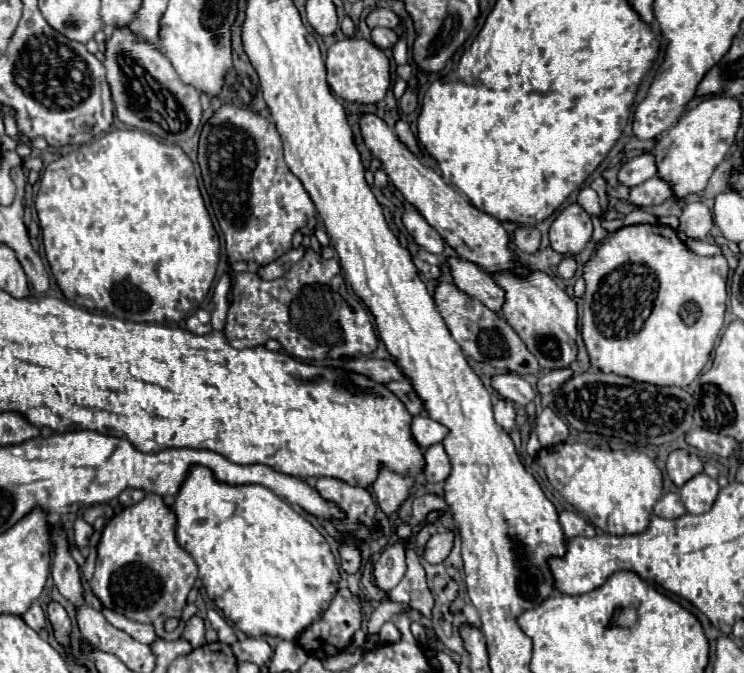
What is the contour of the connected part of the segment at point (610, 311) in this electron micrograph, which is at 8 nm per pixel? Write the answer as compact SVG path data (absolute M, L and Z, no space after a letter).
M634 224L634 226L624 226L624 228L612 232L608 238L602 240L596 254L584 266L584 280L586 280L586 294L584 294L584 314L582 314L582 338L584 338L586 350L590 354L592 366L600 368L602 372L614 372L620 376L628 376L636 382L648 382L648 384L656 384L656 386L686 388L694 378L698 378L698 374L702 372L702 368L710 360L716 338L724 326L724 312L726 312L726 298L728 298L728 292L726 292L728 262L722 254L710 256L710 258L698 256L696 252L686 248L686 244L678 238L678 234L670 226Z

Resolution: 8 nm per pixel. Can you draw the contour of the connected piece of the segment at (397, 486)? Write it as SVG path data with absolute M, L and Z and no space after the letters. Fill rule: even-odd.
M386 468L380 470L380 476L372 486L378 506L386 516L392 516L398 512L398 508L408 498L408 488L410 488L410 482L406 478L402 478L400 474L394 474Z

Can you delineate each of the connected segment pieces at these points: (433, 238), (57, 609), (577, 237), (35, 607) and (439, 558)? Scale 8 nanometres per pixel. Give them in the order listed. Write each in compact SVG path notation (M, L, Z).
M406 210L402 220L404 220L406 230L416 240L416 244L420 244L424 250L428 250L432 254L442 254L444 252L444 242L440 238L440 234L420 216L418 210Z
M50 602L48 606L48 618L54 626L56 632L56 640L60 644L68 644L68 634L70 634L70 618L66 614L66 610L58 604L58 602Z
M578 204L566 206L550 226L550 246L564 256L578 254L592 238L592 218Z
M34 602L34 604L30 606L30 610L22 616L22 620L24 620L32 630L36 630L36 632L40 632L40 630L46 626L46 616L44 616L44 612L42 612L42 608L40 608L38 602Z
M446 528L444 532L436 532L426 544L424 558L428 562L444 562L448 558L448 552L452 550L452 540L454 540L454 532L450 528Z

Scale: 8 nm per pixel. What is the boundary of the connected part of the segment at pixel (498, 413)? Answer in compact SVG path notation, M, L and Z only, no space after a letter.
M500 398L496 404L494 404L494 418L496 418L496 424L504 430L504 432L514 432L516 430L516 410L514 410L514 404L510 400L504 400Z

